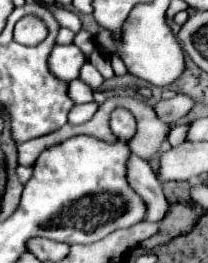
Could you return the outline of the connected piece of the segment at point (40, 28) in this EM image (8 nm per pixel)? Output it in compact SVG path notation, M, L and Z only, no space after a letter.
M24 17L16 25L16 41L24 45L38 45L46 37L46 25L36 17Z

